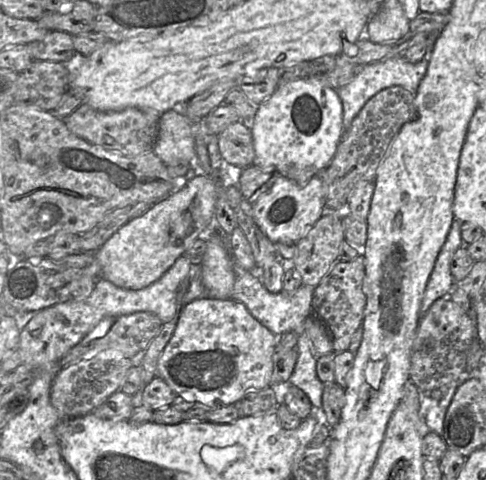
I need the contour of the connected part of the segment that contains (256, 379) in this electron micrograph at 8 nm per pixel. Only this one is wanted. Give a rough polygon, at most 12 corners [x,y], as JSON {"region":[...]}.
{"region":[[233,299],[180,311],[157,376],[209,408],[272,385],[276,335]]}

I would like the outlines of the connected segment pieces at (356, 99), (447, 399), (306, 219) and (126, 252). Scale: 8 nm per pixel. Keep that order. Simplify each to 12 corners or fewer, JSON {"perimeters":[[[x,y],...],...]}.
{"perimeters":[[[429,55],[395,56],[362,66],[335,90],[344,131],[378,92],[401,86],[415,94]],[[469,371],[447,385],[443,398],[435,401],[420,393],[419,415],[430,431],[443,435],[447,409]],[[278,175],[252,208],[273,243],[297,243],[325,213],[320,175]],[[197,176],[96,251],[128,290],[159,280],[215,216]]]}

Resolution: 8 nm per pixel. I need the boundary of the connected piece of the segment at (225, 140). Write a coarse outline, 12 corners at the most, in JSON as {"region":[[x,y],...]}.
{"region":[[241,121],[218,134],[224,161],[242,169],[255,157],[252,131]]}

